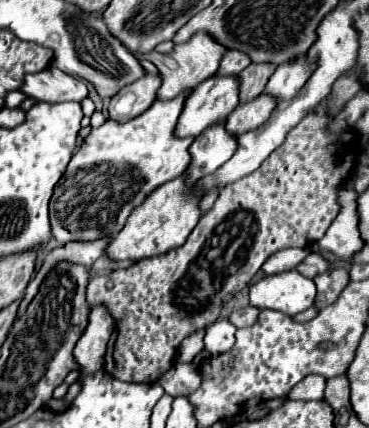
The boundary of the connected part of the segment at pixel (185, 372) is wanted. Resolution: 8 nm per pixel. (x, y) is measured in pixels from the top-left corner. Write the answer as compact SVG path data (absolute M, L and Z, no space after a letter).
M175 363L165 375L159 377L165 393L173 397L193 393L195 389L199 389L201 381L203 379L199 377L199 369L193 363Z

